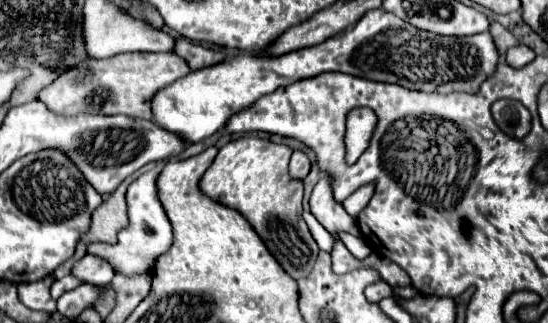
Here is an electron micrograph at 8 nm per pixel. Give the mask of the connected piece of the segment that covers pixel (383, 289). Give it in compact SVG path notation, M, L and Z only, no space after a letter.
M380 280L380 282L374 282L374 284L366 286L364 294L366 294L366 298L368 298L370 302L380 302L384 296L392 296L392 288L390 288L386 282Z

